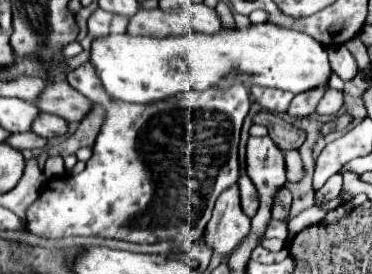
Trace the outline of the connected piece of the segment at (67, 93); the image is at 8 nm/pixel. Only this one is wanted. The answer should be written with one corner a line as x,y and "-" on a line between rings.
55,81
47,85
35,103
43,113
55,113
71,123
79,123
91,111
93,105
67,81

